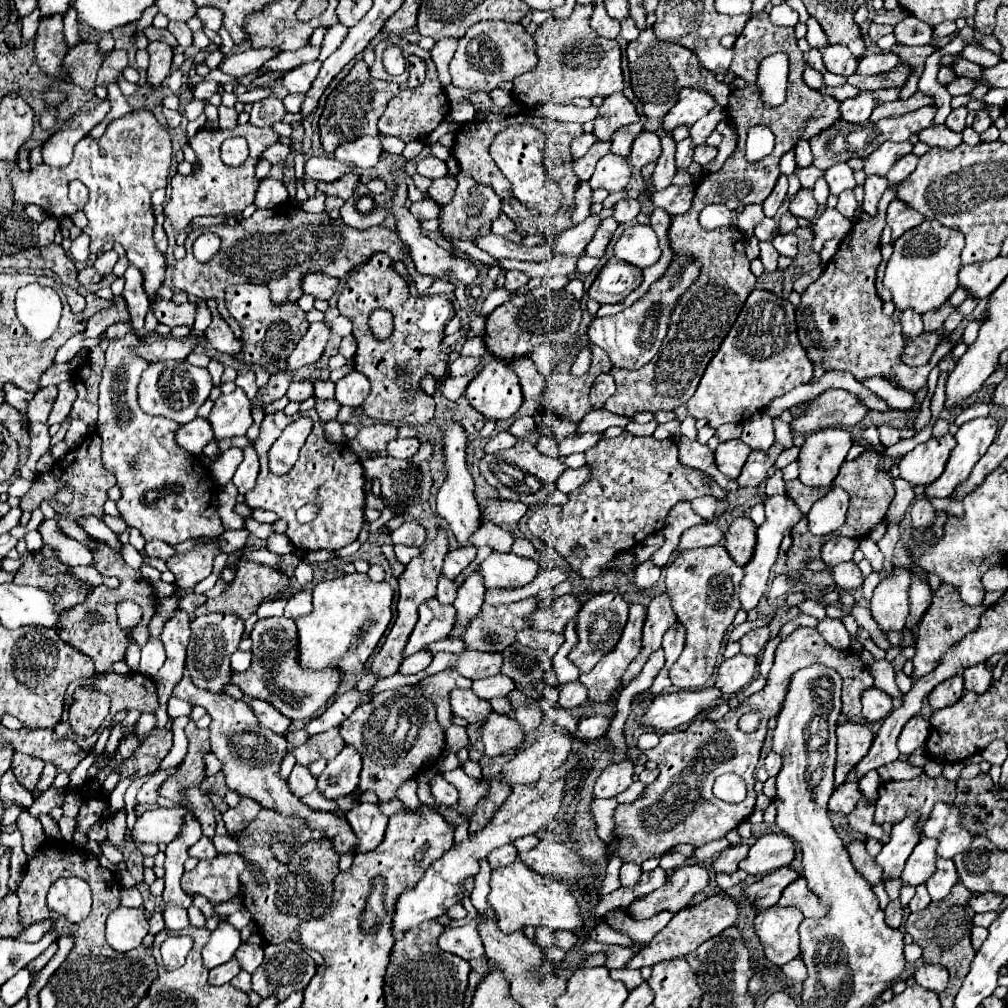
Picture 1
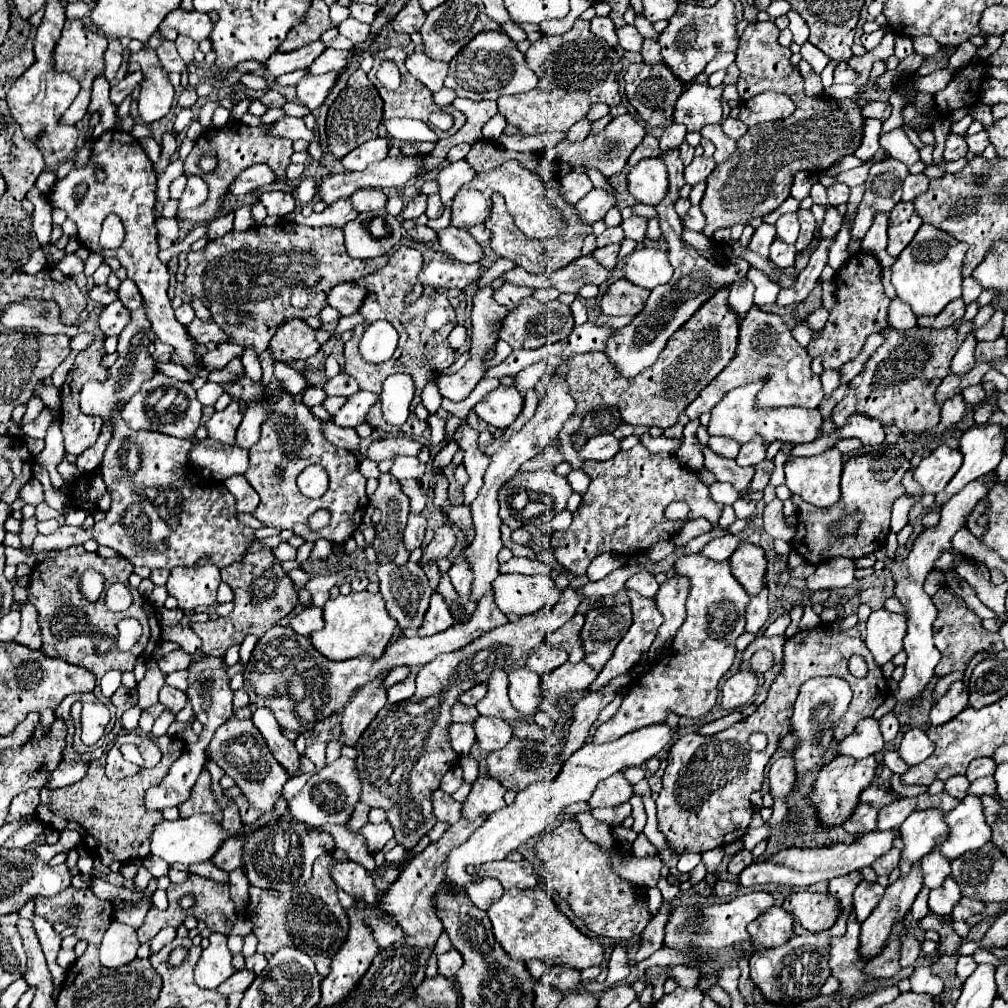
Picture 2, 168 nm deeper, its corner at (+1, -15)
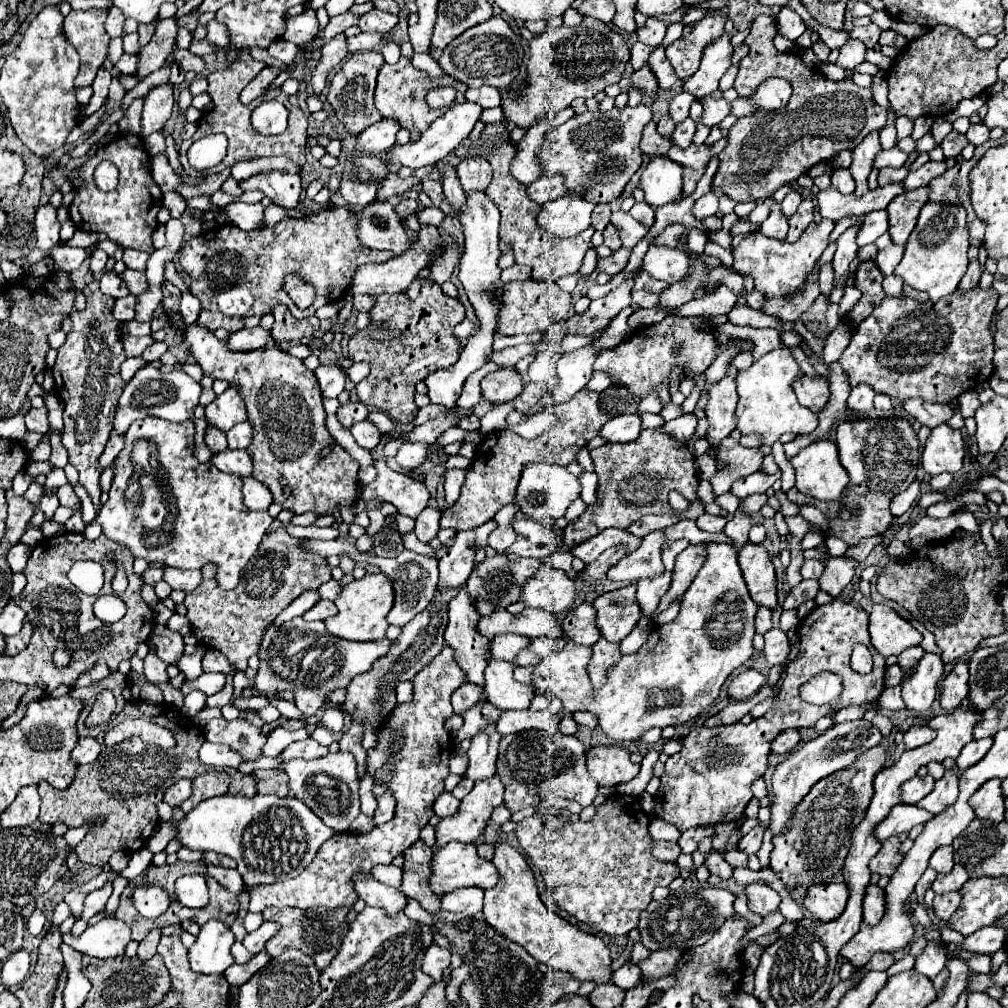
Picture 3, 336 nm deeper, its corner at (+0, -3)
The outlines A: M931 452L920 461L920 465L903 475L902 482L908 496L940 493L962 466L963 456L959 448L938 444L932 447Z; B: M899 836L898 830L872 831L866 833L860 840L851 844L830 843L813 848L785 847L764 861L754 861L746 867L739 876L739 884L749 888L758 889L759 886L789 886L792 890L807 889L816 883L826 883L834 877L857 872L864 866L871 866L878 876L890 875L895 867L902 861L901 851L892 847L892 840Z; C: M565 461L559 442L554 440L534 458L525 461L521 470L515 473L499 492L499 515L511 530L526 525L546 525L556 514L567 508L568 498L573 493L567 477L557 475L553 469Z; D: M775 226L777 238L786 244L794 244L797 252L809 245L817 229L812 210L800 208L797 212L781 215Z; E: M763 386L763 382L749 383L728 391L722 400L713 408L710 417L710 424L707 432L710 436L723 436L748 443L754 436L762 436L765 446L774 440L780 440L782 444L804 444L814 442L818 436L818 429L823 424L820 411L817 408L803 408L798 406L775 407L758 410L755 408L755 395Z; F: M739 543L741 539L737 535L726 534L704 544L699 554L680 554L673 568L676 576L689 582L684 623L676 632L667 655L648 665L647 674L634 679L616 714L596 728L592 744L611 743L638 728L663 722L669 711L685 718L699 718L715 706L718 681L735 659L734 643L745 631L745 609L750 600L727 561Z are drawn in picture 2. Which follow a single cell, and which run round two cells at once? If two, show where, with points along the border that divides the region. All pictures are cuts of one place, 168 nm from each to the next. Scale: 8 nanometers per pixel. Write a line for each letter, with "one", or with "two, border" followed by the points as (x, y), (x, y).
A: two, border (914, 468), (912, 478), (923, 493)
B: two, border (892, 847), (881, 854), (871, 866)
C: two, border (520, 470), (536, 470), (552, 470)
D: two, border (797, 212), (796, 217), (799, 229), (794, 243)
E: one
F: two, border (699, 554), (714, 560), (726, 561)

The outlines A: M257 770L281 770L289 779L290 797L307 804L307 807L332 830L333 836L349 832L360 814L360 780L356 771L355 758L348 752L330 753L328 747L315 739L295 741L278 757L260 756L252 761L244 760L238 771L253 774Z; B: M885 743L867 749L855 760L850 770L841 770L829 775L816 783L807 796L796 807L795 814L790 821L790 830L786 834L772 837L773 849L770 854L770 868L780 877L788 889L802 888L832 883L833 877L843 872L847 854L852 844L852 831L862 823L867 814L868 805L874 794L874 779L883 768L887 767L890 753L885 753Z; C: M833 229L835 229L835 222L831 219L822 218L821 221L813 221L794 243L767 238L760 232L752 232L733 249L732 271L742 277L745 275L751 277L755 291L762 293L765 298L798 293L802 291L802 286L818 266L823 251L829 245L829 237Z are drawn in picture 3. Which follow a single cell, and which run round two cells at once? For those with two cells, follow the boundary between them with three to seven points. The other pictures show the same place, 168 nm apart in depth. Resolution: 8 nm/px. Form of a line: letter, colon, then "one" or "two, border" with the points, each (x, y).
A: two, border (329, 753), (312, 759), (278, 757)
B: one
C: one

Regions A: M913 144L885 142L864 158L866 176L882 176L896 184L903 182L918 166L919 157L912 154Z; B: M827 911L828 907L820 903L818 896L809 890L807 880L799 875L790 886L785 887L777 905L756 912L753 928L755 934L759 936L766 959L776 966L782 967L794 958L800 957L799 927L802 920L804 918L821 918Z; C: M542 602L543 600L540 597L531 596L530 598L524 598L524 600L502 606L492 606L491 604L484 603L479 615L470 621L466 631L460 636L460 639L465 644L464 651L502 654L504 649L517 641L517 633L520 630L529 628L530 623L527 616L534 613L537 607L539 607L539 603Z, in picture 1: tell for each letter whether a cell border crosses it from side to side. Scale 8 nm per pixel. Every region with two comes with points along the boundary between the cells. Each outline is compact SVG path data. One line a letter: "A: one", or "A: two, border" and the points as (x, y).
A: two, border (911, 154), (900, 157), (886, 173), (886, 177)
B: two, border (777, 905), (795, 906), (804, 917)
C: one

